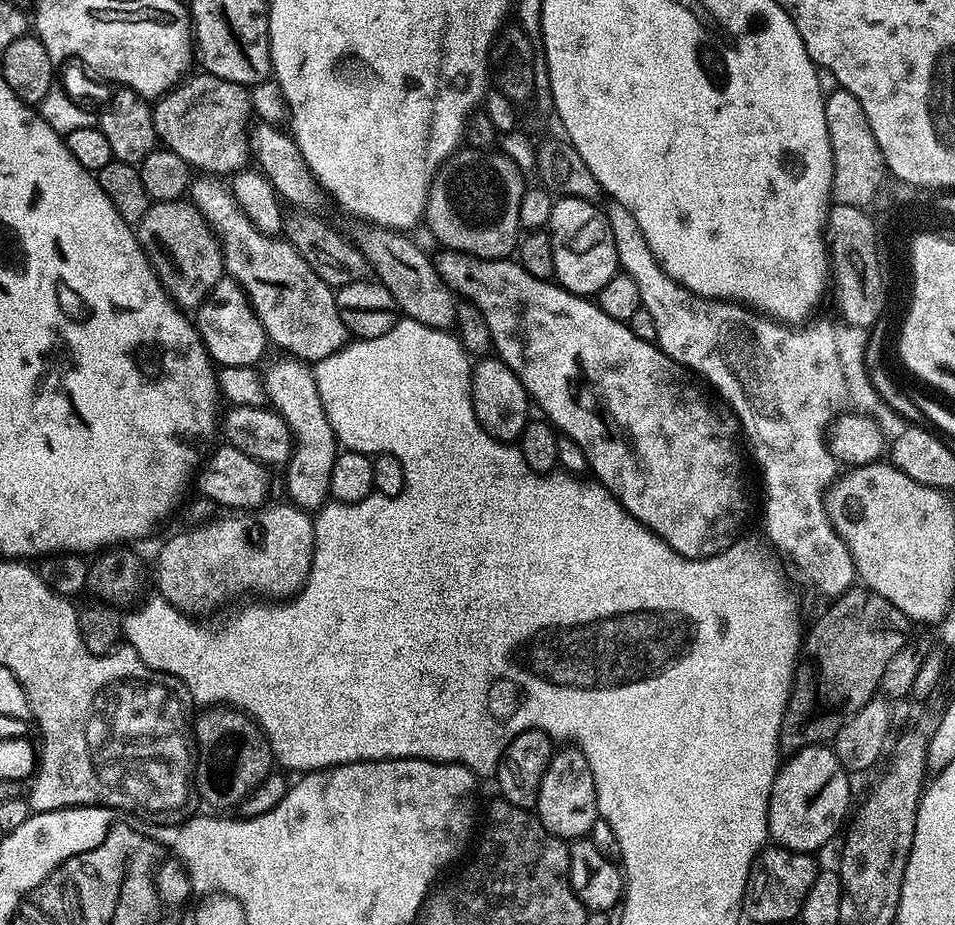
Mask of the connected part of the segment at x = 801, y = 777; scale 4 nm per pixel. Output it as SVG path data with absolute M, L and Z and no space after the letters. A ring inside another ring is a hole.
M813 746L791 753L781 763L772 783L768 803L769 837L779 847L789 848L792 852L819 853L819 848L836 831L839 833L849 819L852 788L848 779L849 773L840 765L831 747Z

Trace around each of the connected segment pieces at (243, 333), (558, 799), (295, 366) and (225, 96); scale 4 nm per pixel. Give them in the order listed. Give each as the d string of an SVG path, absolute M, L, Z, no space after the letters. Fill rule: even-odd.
M225 274L212 287L210 294L195 309L194 323L208 355L220 368L226 366L256 366L263 358L264 351L270 348L270 341L258 314L252 309L248 295L242 290L238 281Z
M575 746L561 748L564 748L561 752L559 749L552 753L552 761L548 763L542 786L538 790L538 802L534 811L551 836L575 842L591 833L600 811L590 762L586 762L584 753Z
M295 358L283 359L269 372L265 371L263 377L268 391L268 404L280 413L292 431L292 456L288 459L288 473L284 476L285 482L288 483L287 499L295 507L315 514L330 500L330 470L334 470L338 441L326 418L322 398L318 394L315 371L305 361Z
M199 75L185 79L155 101L152 117L159 143L174 154L178 154L178 158L182 158L193 169L201 168L204 171L201 173L204 174L220 174L216 172L235 174L245 171L250 164L250 124L248 128L248 119L251 121L254 116L249 89L245 85L226 82L217 76Z

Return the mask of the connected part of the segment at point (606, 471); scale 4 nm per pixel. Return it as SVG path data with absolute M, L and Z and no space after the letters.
M461 255L460 260L460 292L465 301L477 304L484 309L484 317L490 326L490 334L494 352L504 365L524 383L529 397L541 408L553 428L559 430L567 439L578 442L582 446L582 454L586 454L591 475L609 488L613 496L629 514L638 522L642 522L658 538L662 538L670 547L689 560L705 560L723 552L737 539L736 536L744 528L744 519L748 516L748 500L744 497L744 472L740 469L740 456L736 453L736 436L738 440L738 421L736 415L727 404L713 398L708 401L704 393L705 385L694 379L693 373L676 360L671 360L653 341L638 338L628 329L623 320L610 318L610 314L602 314L602 310L591 299L576 296L567 292L552 280L534 278L515 259L479 260L476 256Z

